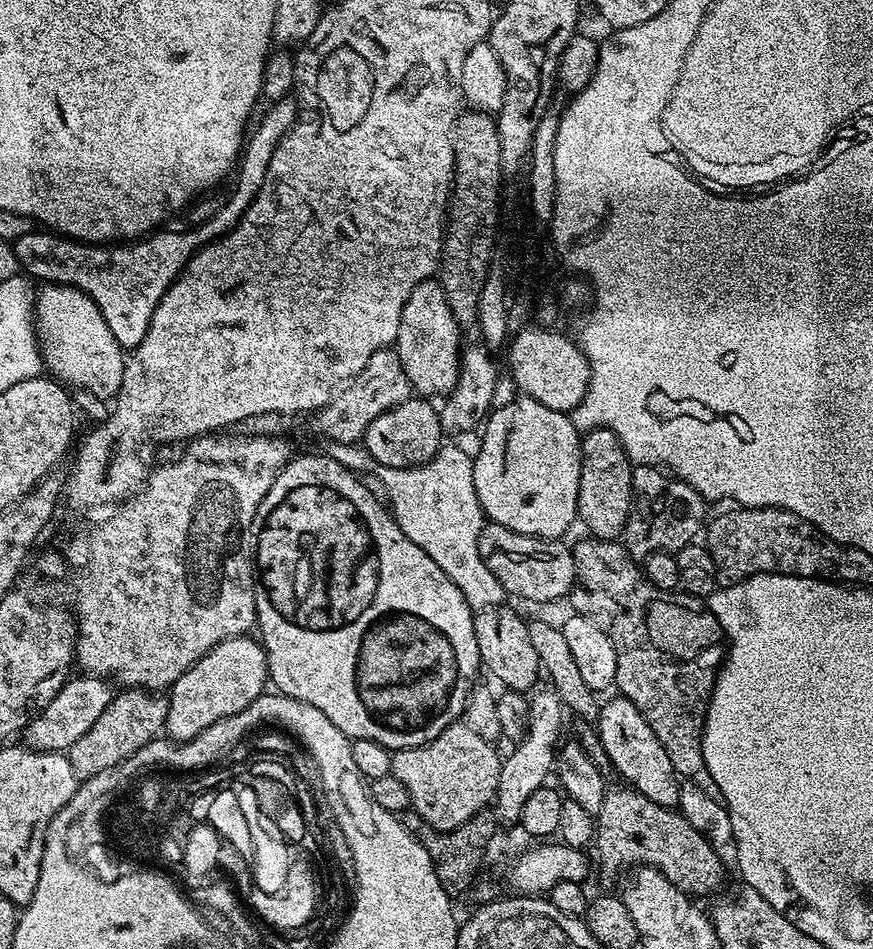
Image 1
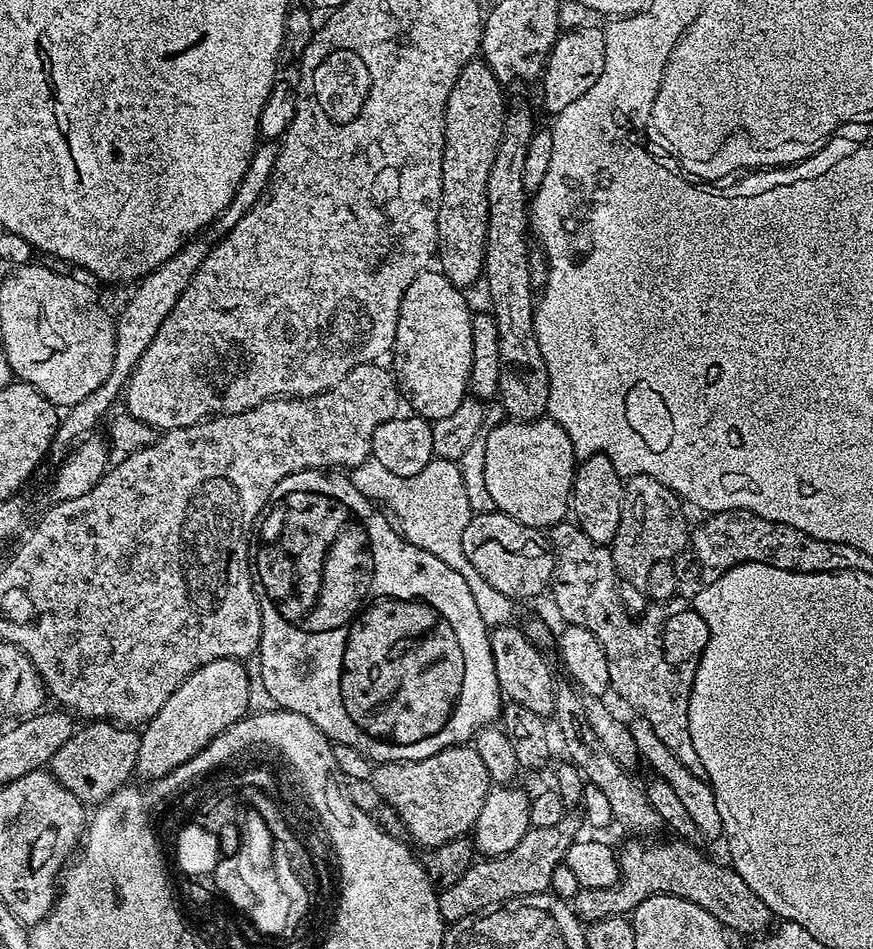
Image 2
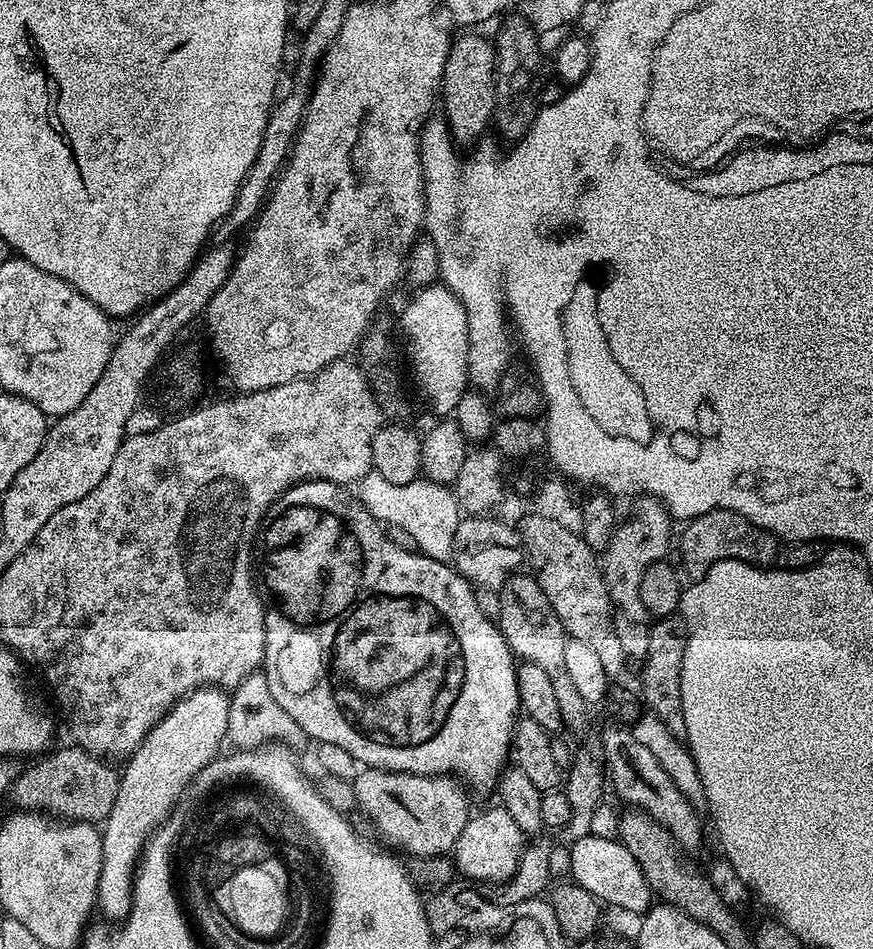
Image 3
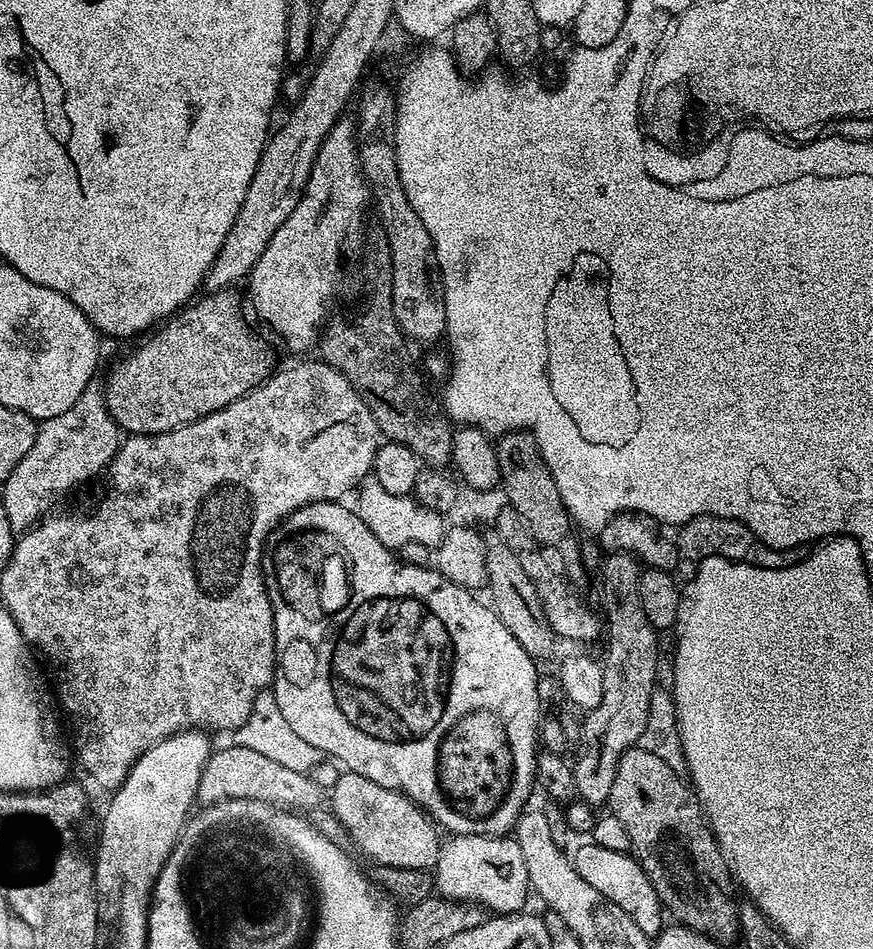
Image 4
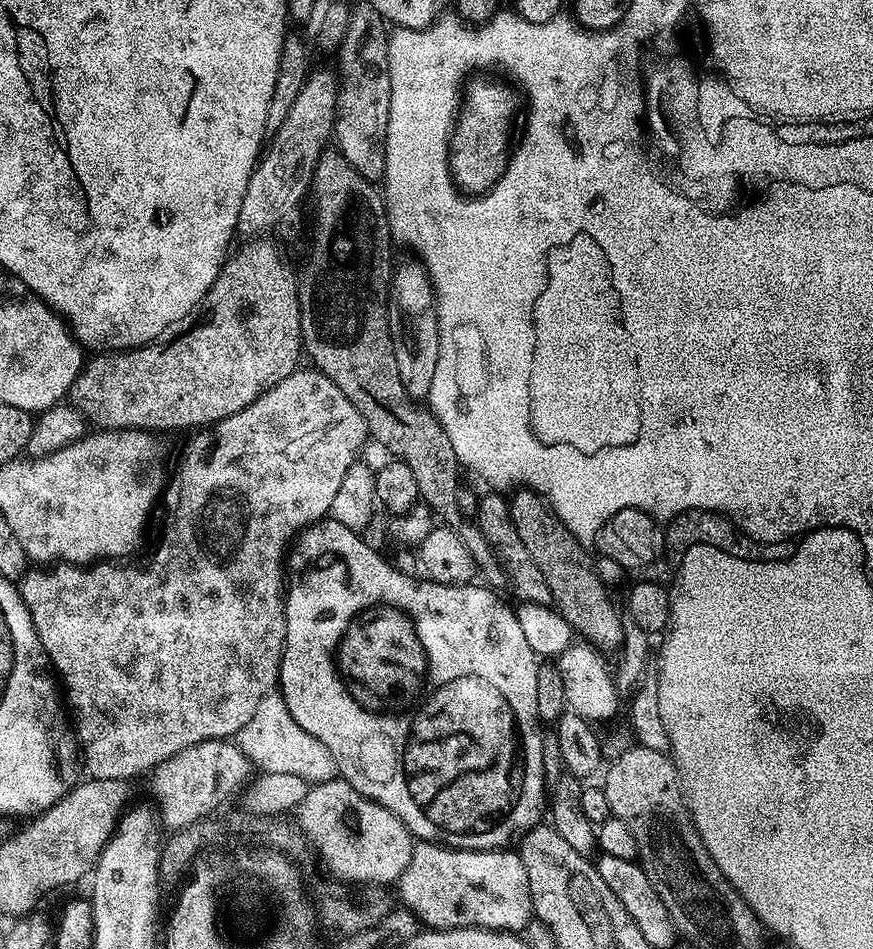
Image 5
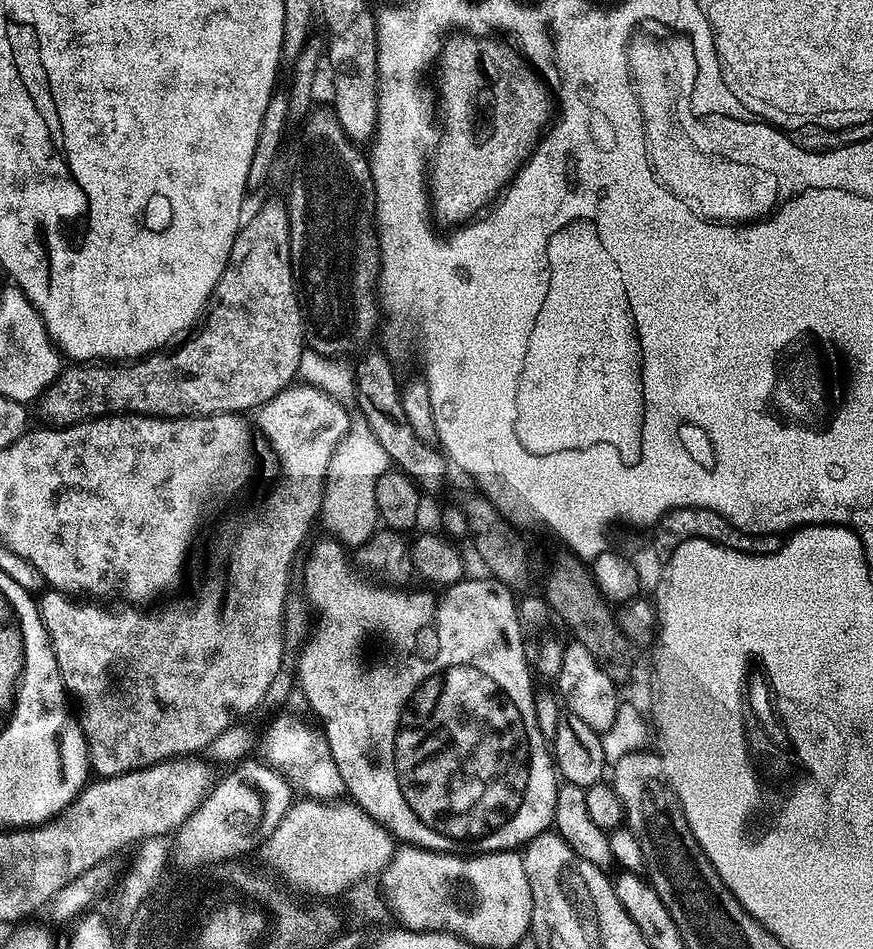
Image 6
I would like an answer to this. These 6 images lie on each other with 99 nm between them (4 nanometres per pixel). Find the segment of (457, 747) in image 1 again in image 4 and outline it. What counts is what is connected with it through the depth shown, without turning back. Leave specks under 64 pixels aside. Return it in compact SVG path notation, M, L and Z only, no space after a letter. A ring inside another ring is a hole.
M344 770L330 790L330 796L331 815L348 831L348 838L360 841L373 856L378 856L388 864L409 865L425 870L435 865L442 843L441 833L432 817L404 793L378 786L378 782L362 778L362 774Z

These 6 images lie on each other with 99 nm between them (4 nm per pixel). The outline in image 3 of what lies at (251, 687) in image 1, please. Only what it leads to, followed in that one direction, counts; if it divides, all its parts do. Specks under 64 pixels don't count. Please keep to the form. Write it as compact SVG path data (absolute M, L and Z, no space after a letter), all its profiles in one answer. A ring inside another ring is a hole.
M215 686L198 688L182 697L127 757L128 765L119 773L120 785L113 808L102 821L102 874L96 898L99 911L104 911L109 921L128 919L132 882L136 879L144 843L151 836L153 839L160 824L171 815L184 788L221 751L220 743L225 743L227 734L229 697L225 689Z

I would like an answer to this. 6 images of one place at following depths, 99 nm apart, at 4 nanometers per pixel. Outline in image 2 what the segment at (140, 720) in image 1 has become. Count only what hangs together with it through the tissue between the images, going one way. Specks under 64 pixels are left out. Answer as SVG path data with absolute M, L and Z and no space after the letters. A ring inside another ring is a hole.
M89 721L80 727L73 731L66 746L61 746L58 754L54 754L50 771L52 777L84 805L95 806L107 801L131 781L137 764L140 735L135 729L111 721Z

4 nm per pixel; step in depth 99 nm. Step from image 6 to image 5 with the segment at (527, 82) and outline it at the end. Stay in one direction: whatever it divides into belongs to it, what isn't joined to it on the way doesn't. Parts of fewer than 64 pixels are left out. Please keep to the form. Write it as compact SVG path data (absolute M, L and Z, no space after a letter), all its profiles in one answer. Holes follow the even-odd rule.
M488 88L470 92L467 93L456 122L454 139L450 144L449 163L457 185L465 193L483 194L502 178L506 167L504 132L512 128L512 106L509 98L502 92Z

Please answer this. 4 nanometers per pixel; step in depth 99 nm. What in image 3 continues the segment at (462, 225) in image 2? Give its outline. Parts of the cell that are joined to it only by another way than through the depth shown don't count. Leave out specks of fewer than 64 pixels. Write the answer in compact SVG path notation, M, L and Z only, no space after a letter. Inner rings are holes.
M460 36L451 41L442 81L443 119L457 145L472 146L493 123L496 110L496 45L484 36Z

